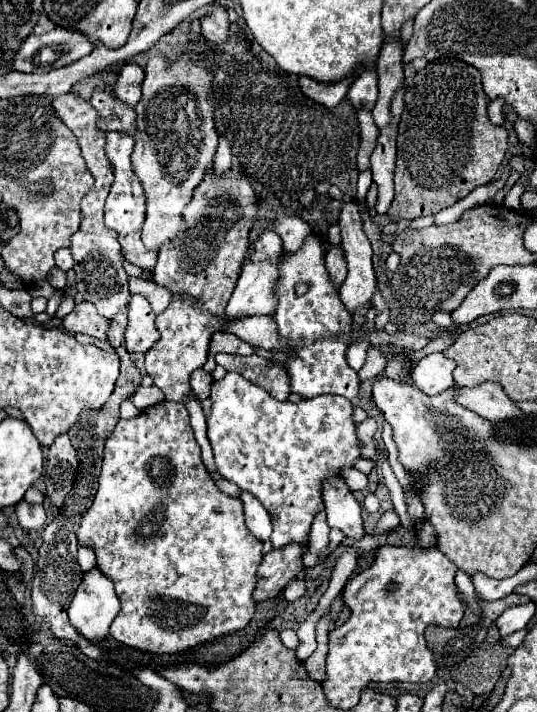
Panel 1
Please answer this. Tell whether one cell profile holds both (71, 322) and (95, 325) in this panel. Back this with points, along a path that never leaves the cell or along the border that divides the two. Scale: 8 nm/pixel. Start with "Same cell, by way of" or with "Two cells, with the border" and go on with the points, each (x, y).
Same cell, by way of (83, 322)

